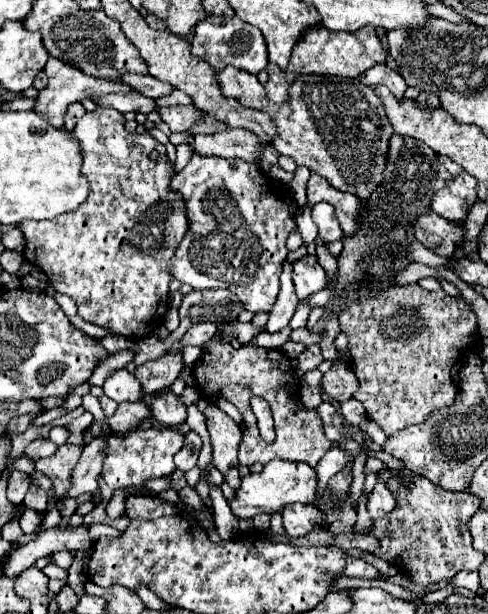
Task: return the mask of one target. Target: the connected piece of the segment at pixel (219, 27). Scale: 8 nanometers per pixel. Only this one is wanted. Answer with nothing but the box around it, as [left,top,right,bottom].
[193,16,267,74]

